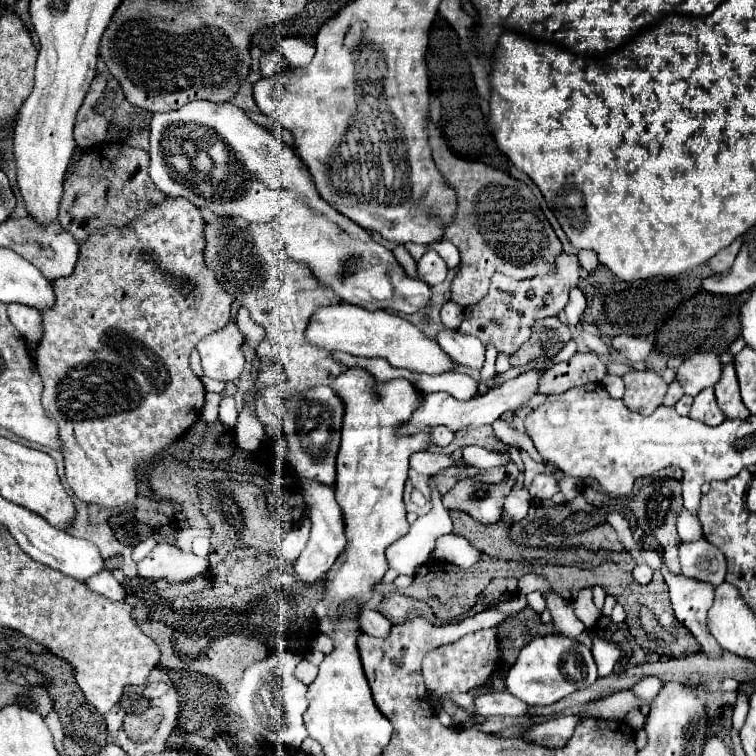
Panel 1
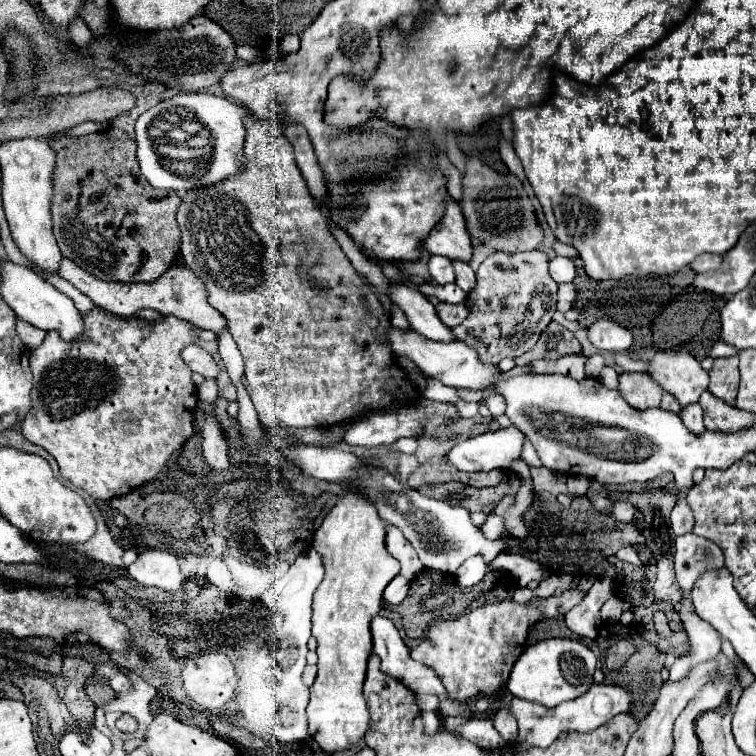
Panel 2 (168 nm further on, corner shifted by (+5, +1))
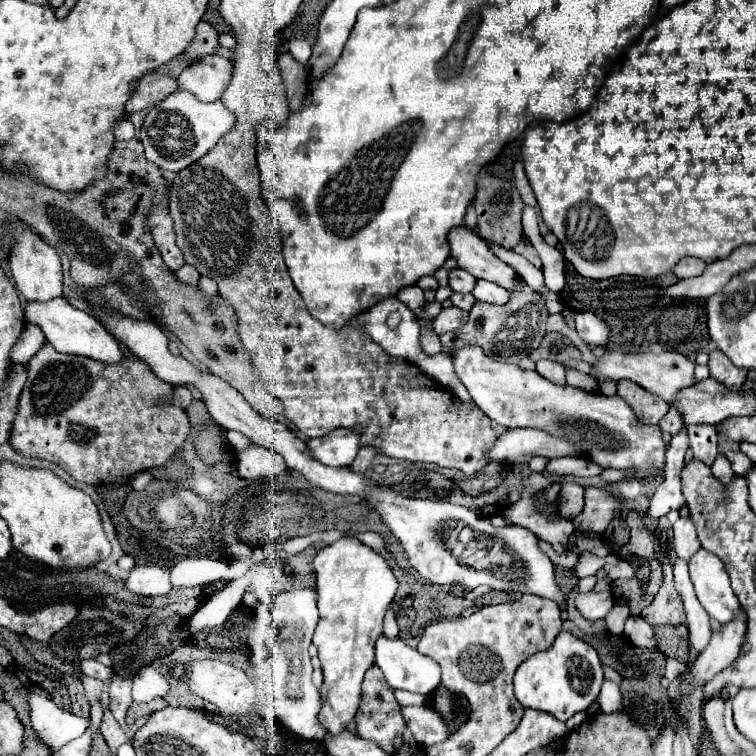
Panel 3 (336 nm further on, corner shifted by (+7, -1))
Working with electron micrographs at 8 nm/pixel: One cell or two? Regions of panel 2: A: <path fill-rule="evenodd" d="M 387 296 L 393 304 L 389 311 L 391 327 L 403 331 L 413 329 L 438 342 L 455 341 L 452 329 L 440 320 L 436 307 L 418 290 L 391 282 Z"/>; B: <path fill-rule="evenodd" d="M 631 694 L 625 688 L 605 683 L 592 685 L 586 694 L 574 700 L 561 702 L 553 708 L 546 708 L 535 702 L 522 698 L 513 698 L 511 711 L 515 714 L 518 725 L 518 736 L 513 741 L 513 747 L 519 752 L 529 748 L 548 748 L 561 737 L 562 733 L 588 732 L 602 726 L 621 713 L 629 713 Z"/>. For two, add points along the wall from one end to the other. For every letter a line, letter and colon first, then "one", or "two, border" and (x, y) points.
A: two, border (393, 305), (395, 304), (401, 310), (411, 328)
B: one

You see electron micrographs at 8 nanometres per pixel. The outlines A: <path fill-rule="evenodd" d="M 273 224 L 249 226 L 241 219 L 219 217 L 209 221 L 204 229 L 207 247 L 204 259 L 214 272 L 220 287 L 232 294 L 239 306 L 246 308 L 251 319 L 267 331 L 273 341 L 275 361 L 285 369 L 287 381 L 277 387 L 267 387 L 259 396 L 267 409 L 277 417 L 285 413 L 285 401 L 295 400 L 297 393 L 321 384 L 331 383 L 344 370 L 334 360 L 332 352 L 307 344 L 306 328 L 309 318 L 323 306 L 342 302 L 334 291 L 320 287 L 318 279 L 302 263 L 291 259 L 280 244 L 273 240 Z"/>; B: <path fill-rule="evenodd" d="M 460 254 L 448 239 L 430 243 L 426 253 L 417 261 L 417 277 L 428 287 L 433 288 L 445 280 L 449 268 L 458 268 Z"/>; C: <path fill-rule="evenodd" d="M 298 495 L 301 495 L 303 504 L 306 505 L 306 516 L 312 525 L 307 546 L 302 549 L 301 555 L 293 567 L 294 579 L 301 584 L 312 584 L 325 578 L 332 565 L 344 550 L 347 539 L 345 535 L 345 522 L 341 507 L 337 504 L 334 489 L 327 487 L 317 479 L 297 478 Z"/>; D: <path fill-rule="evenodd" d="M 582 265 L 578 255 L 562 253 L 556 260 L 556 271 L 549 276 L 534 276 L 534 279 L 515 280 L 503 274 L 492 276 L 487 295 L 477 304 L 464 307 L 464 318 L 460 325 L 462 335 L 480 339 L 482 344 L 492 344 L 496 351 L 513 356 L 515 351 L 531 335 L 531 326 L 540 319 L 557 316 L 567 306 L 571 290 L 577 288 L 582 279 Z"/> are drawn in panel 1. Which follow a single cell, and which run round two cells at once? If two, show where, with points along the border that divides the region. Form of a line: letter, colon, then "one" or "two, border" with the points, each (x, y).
A: one
B: two, border (429, 247), (434, 250), (448, 268)
C: one
D: one

